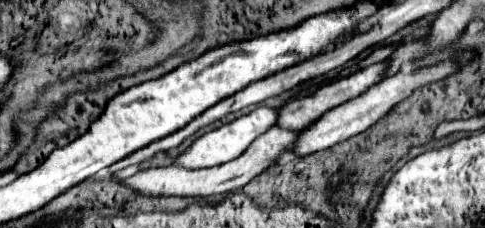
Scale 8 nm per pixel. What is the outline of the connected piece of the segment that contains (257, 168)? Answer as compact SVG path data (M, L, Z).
M270 127L266 133L262 133L262 137L254 139L250 143L250 147L246 149L246 153L242 153L240 157L236 157L234 161L216 165L216 167L204 167L204 169L184 169L184 167L150 167L150 169L142 169L132 177L120 179L120 185L134 189L140 195L150 195L150 197L210 197L210 195L220 195L220 193L230 193L234 189L244 187L250 179L254 179L258 173L262 173L264 169L268 169L270 161L276 159L278 155L282 155L292 141L296 139L298 131L286 131L280 127Z

